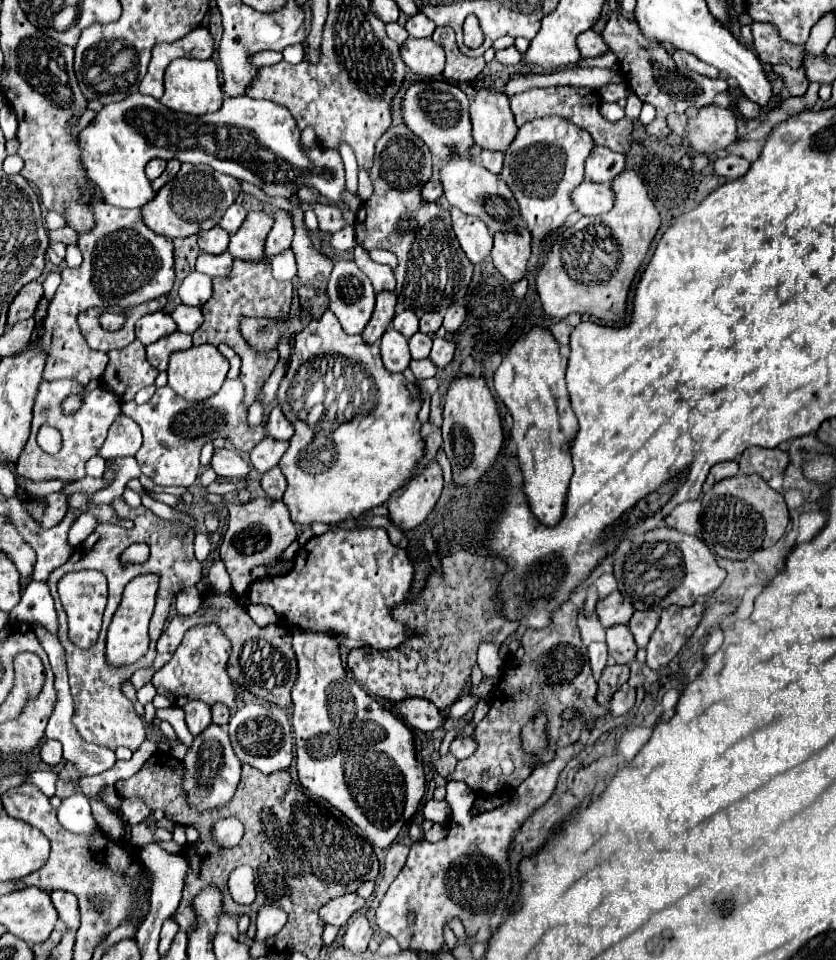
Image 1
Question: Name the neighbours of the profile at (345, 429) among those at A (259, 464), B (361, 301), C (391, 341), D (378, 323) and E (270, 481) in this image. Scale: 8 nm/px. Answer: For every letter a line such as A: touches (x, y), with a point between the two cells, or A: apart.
A: touches (283, 453)
B: touches (340, 324)
C: touches (383, 363)
D: touches (367, 342)
E: touches (285, 478)

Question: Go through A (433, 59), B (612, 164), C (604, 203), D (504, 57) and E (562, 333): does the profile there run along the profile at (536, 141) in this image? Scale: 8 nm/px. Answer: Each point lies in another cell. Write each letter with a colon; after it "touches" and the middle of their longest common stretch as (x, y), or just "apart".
A: apart
B: touches (585, 161)
C: touches (570, 195)
D: apart
E: apart

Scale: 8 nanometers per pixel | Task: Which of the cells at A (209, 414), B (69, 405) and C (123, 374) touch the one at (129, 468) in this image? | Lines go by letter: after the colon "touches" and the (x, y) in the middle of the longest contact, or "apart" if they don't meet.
A: touches (137, 464)
B: apart
C: apart

